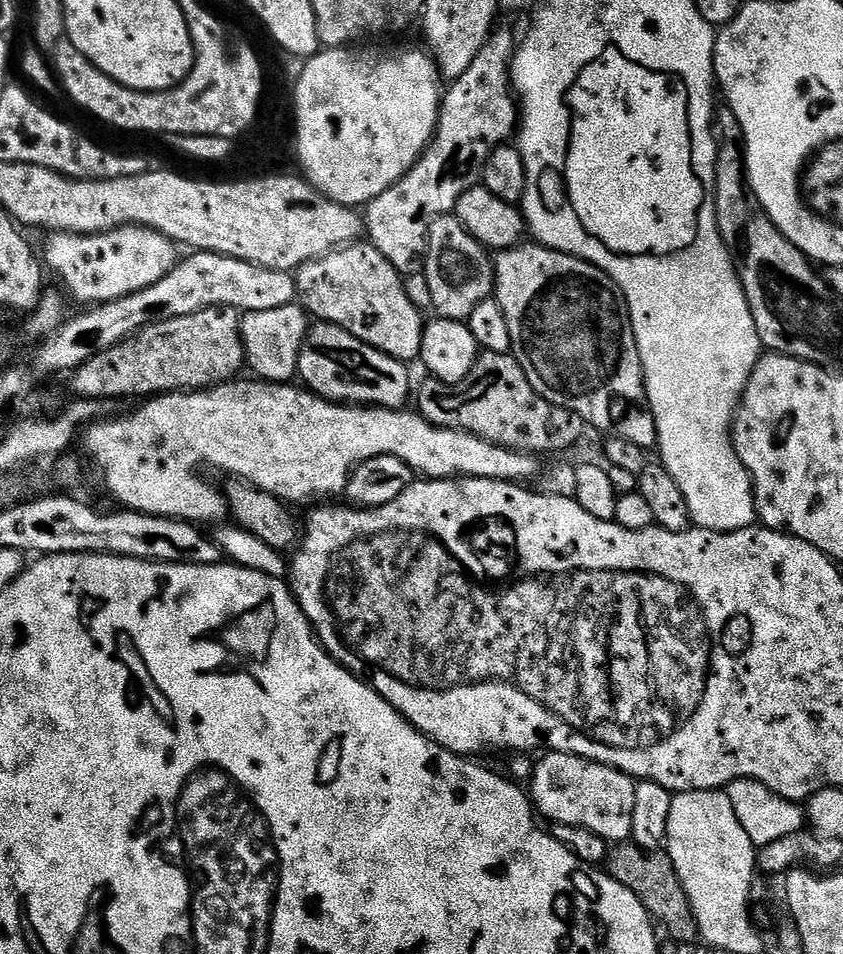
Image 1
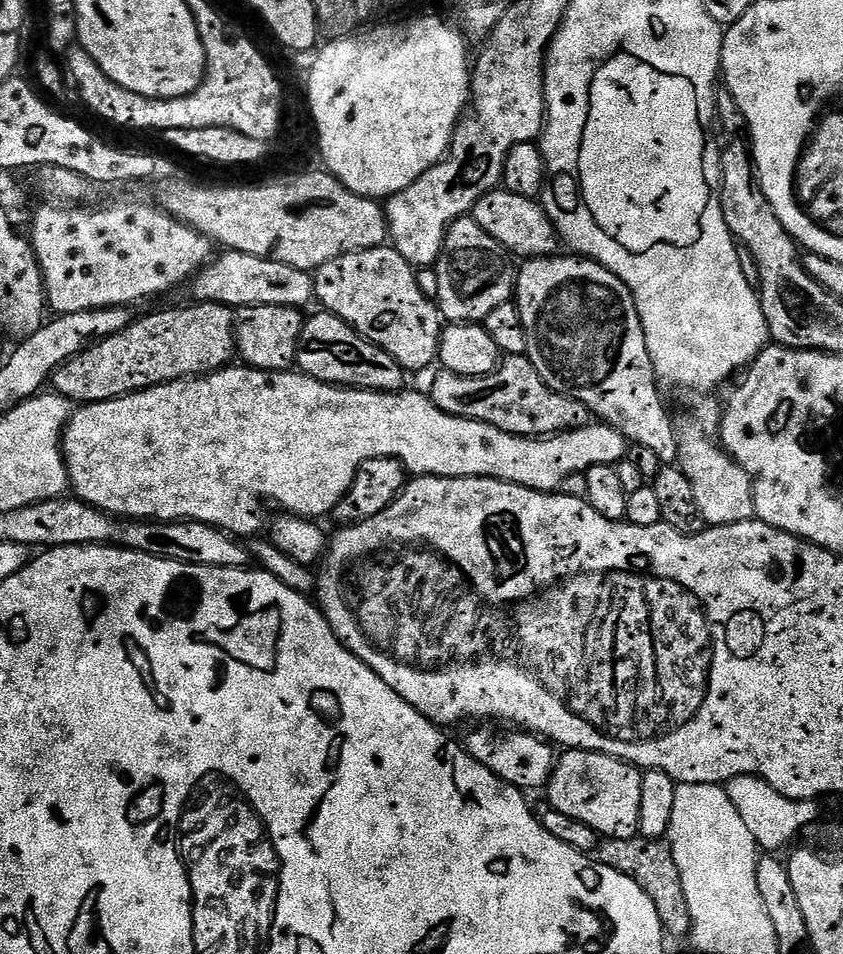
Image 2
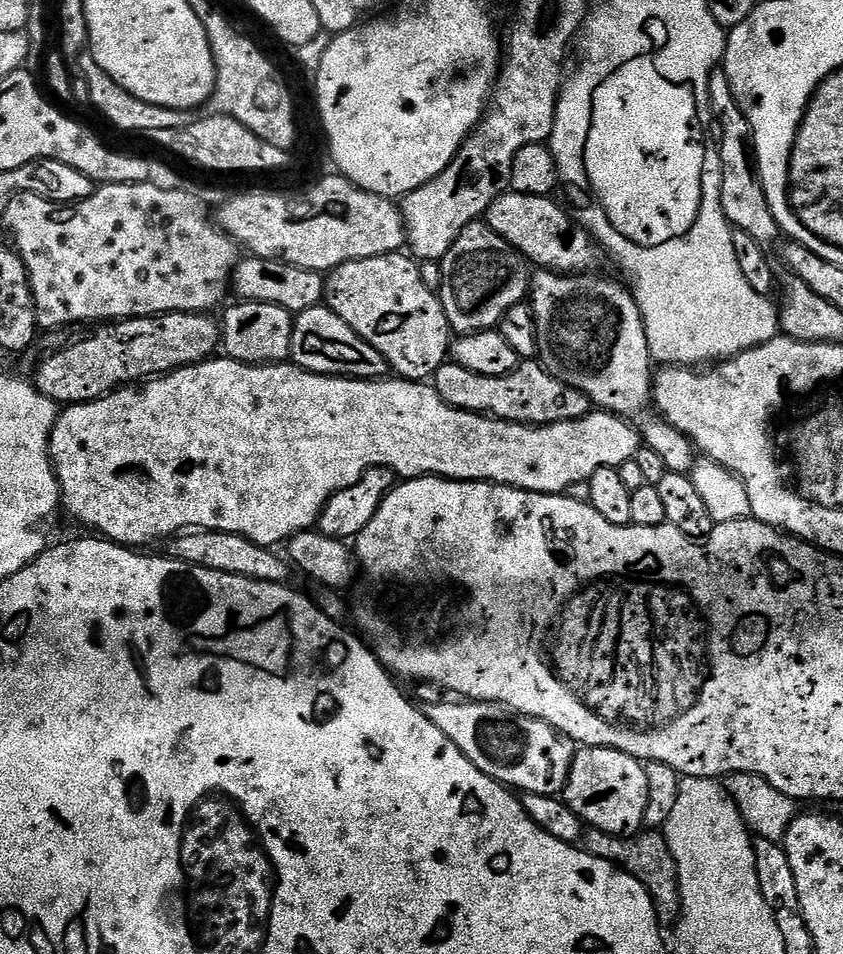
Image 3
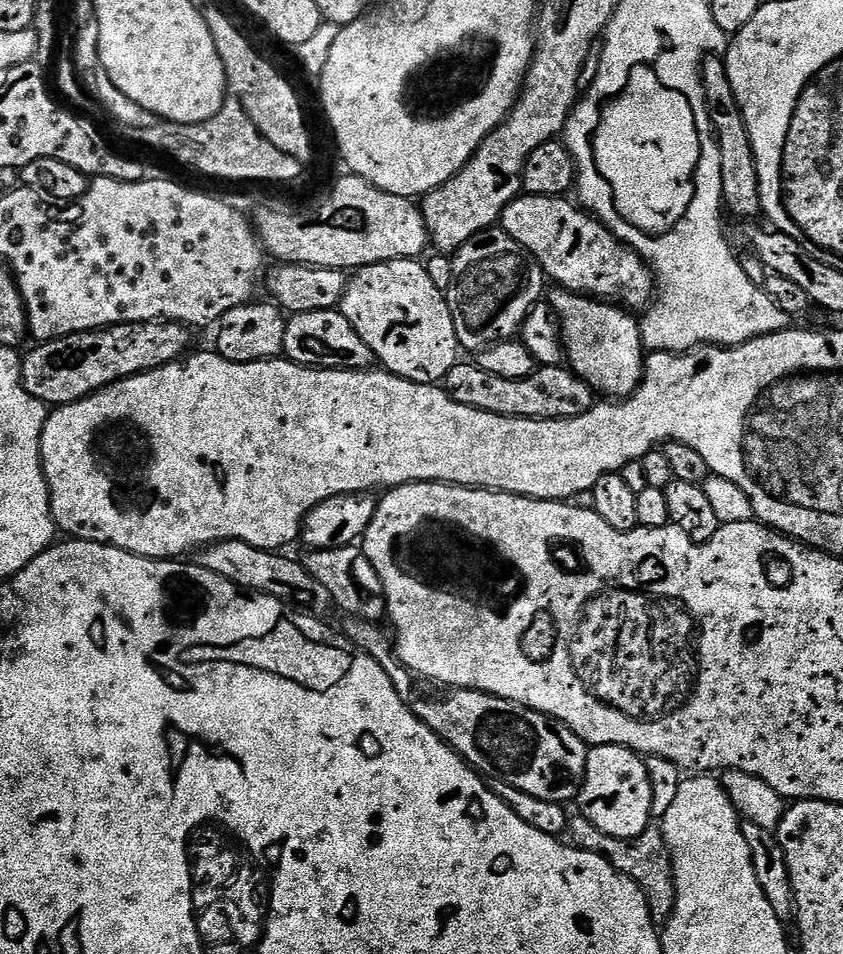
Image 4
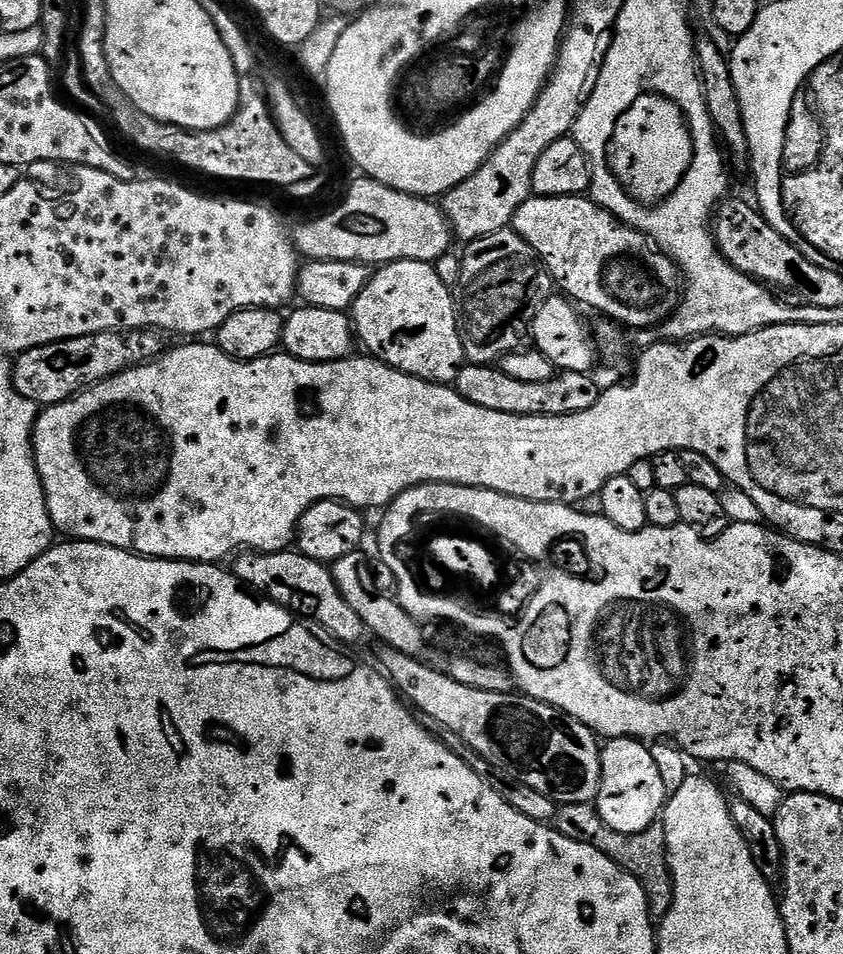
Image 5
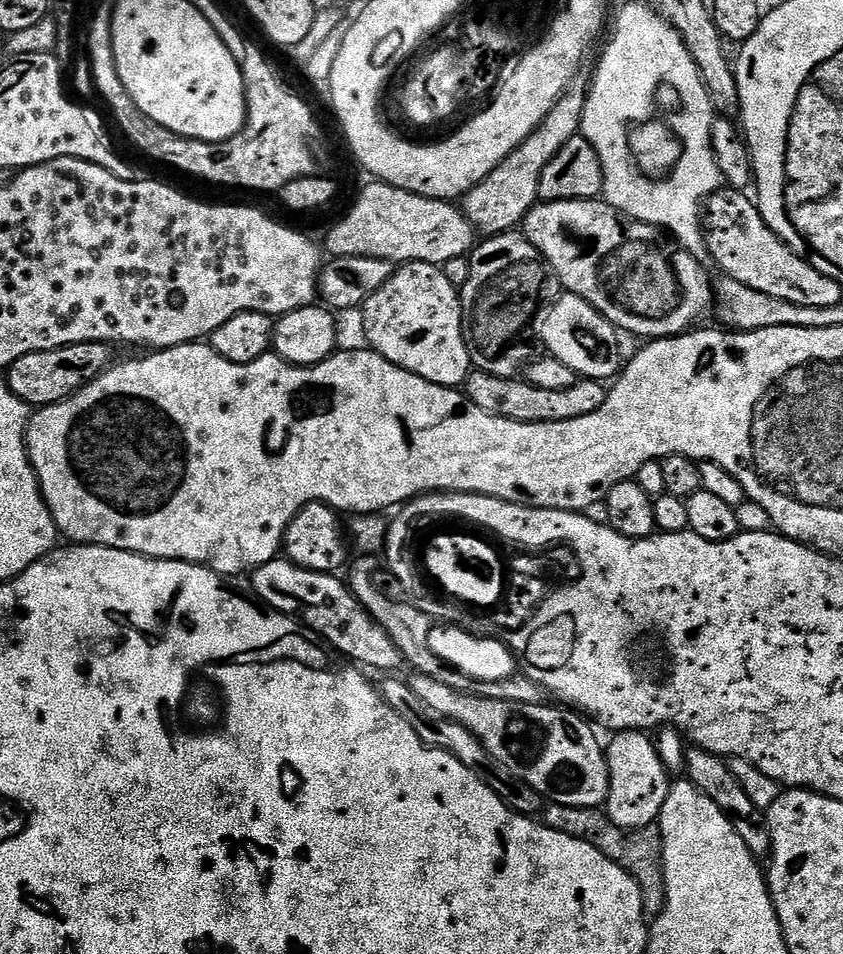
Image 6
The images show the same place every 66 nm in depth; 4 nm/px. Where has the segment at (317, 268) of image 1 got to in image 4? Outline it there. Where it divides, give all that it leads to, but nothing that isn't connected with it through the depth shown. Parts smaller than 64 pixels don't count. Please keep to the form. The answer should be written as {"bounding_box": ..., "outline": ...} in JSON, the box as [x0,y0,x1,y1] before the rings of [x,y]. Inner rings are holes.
{"bounding_box":[338,259,461,385],"outline":[[[419,259],[387,260],[355,269],[338,311],[387,371],[410,382],[439,385],[461,359],[447,295],[434,286]]]}

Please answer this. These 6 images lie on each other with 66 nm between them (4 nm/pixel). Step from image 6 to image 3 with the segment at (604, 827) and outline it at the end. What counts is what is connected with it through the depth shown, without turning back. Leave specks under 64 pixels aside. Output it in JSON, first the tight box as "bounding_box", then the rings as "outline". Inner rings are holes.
{"bounding_box":[586,830,682,926],"outline":[[[644,830],[627,838],[611,836],[605,832],[589,831],[586,836],[586,848],[592,855],[609,860],[618,868],[630,873],[650,894],[652,905],[661,925],[672,926],[679,921],[682,905],[680,903],[680,875],[674,862],[674,854],[668,845],[663,831]]]}

